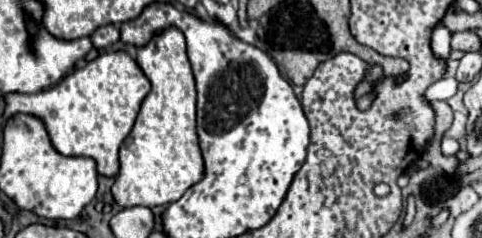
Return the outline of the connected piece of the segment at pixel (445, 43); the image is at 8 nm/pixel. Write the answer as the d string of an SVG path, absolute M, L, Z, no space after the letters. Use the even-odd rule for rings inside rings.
M436 27L432 33L432 51L440 59L448 59L450 55L450 31L446 27Z

